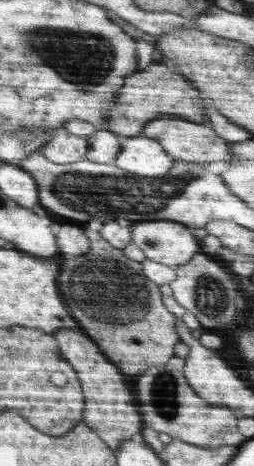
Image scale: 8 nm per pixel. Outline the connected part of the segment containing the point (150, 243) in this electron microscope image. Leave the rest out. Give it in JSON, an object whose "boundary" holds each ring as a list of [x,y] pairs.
{"boundary":[[[159,220],[159,222],[133,223],[132,226],[132,242],[143,251],[147,259],[162,262],[167,266],[178,267],[179,265],[186,265],[201,252],[200,238],[193,235],[192,229],[183,223]]]}

